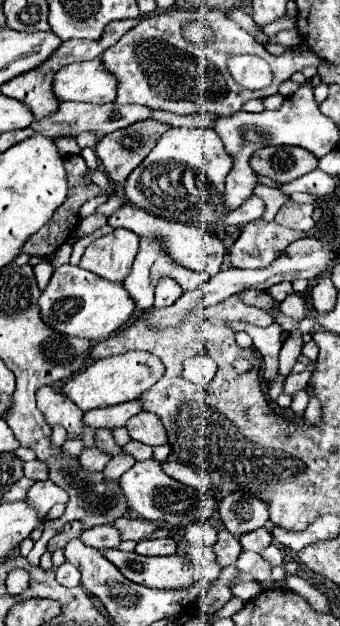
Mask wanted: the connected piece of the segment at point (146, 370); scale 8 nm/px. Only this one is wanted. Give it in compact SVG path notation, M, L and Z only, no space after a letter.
M131 351L125 355L99 359L87 365L83 371L77 371L71 379L65 381L61 393L65 393L81 411L89 411L97 407L109 407L109 405L119 405L125 401L139 399L139 395L145 393L149 387L153 387L163 375L165 375L165 367L159 361L159 357L143 351Z

